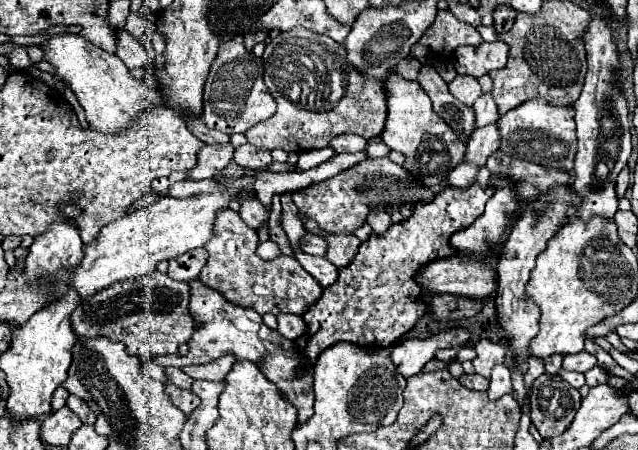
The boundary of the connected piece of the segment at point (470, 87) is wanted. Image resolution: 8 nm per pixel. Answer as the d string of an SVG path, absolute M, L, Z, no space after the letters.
M457 75L453 79L453 83L449 83L449 91L467 107L473 107L473 103L477 101L477 97L483 95L477 79L467 77L467 75Z

